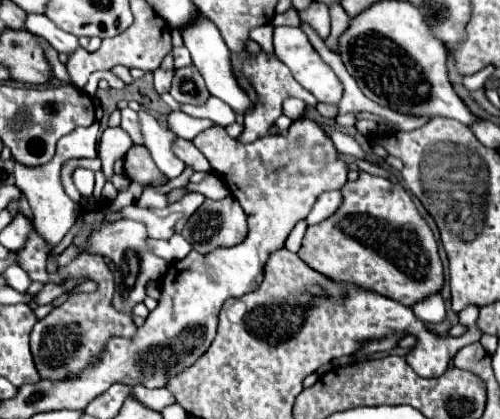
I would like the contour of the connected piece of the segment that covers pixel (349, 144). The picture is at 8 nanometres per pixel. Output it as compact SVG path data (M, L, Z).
M323 127L323 129L325 129L327 135L333 139L333 143L335 143L335 147L337 147L339 153L365 159L365 157L363 157L363 151L361 151L361 147L359 147L359 143L357 143L353 137L349 137L349 135L345 135L345 133L337 131L337 129L329 129L329 127Z

